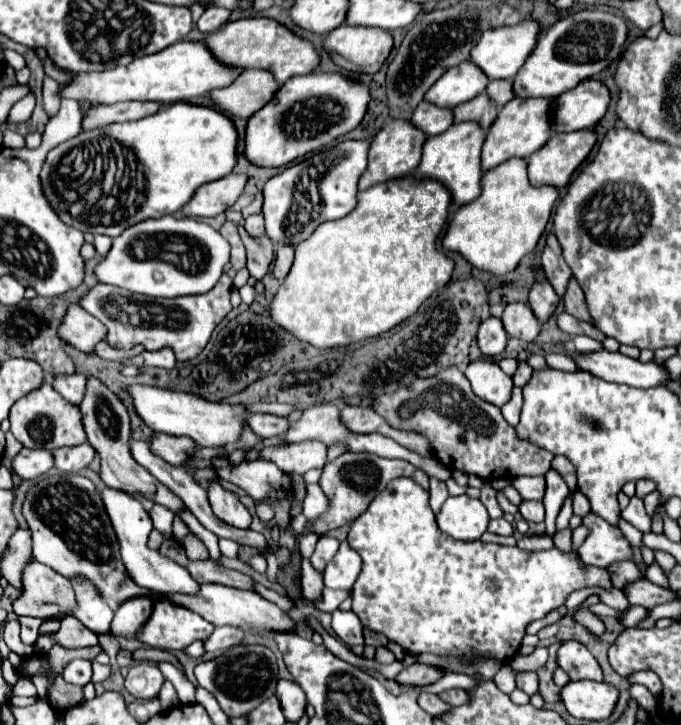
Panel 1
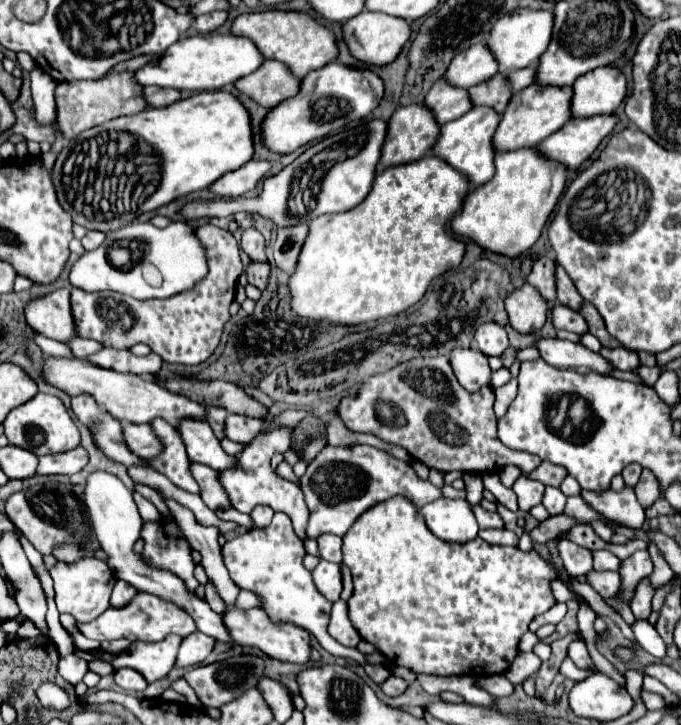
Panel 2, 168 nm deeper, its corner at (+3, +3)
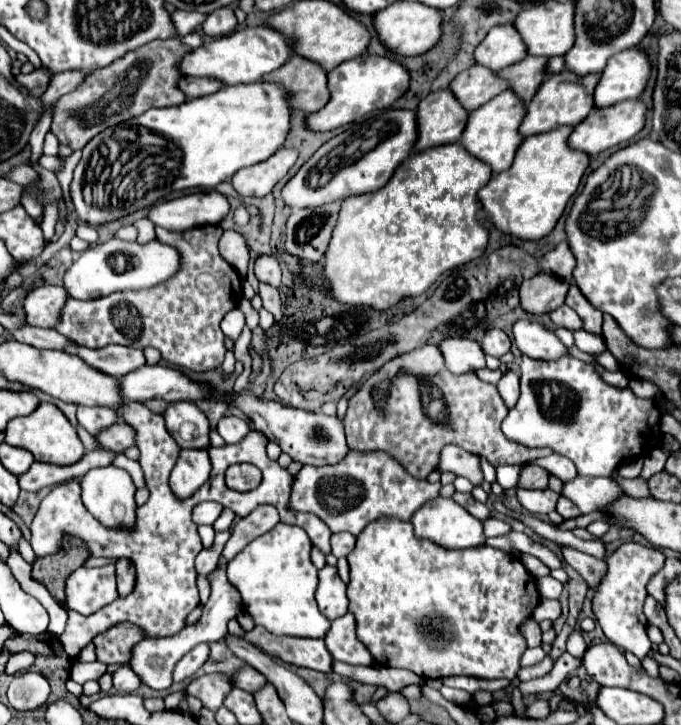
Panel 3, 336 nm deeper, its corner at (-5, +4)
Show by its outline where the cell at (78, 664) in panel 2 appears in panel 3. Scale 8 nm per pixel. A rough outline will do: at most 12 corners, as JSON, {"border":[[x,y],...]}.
{"border":[[99,661],[71,667],[71,679],[83,685],[99,679],[107,665]]}

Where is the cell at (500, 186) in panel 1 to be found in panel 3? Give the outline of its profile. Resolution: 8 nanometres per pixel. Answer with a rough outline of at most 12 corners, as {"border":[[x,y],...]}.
{"border":[[571,127],[525,137],[479,191],[501,231],[553,231],[591,161]]}

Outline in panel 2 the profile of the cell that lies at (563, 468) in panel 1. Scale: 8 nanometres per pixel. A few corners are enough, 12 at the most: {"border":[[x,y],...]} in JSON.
{"border":[[541,462],[529,478],[559,486],[567,472],[559,464]]}

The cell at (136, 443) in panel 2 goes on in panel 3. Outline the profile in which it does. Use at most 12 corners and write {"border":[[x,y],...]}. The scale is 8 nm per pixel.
{"border":[[117,421],[95,441],[101,449],[121,453],[133,445],[133,429]]}

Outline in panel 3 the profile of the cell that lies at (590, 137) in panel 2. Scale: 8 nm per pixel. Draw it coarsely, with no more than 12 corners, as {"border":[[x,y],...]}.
{"border":[[643,101],[593,109],[569,145],[589,155],[635,137],[647,117]]}

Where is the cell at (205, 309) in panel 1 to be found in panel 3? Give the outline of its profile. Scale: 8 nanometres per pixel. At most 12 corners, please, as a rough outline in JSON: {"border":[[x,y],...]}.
{"border":[[223,229],[157,241],[171,279],[67,299],[53,329],[89,349],[155,347],[171,365],[219,369],[219,323],[243,299],[217,251]]}

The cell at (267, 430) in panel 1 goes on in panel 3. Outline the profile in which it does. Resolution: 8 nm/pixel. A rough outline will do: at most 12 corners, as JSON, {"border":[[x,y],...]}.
{"border":[[229,415],[217,423],[225,443],[239,443],[249,433],[243,419]]}

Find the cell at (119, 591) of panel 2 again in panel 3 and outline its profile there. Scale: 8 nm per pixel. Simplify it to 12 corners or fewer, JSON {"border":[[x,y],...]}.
{"border":[[117,559],[117,591],[129,595],[135,587],[135,567]]}

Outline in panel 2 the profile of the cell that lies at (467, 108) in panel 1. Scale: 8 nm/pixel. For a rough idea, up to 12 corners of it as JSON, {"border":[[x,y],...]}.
{"border":[[505,74],[469,88],[473,106],[489,106],[497,114],[511,94]]}

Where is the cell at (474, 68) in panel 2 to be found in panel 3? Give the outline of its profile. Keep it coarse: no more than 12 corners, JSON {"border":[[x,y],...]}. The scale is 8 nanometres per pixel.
{"border":[[513,23],[493,27],[477,63],[501,71],[527,57]]}

